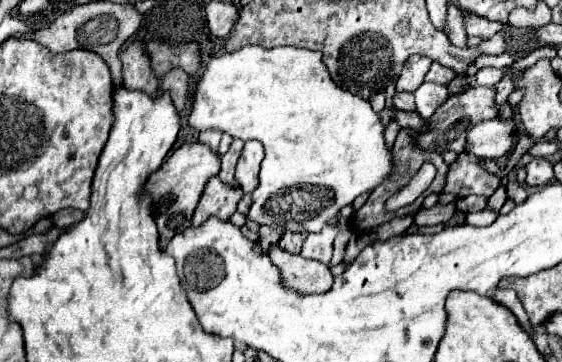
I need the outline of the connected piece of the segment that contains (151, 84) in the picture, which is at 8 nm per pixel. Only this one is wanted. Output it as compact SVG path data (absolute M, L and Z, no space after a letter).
M133 42L127 50L123 50L119 54L119 58L123 62L123 88L141 90L147 96L155 98L159 78L153 74L143 46L145 46L145 42Z

